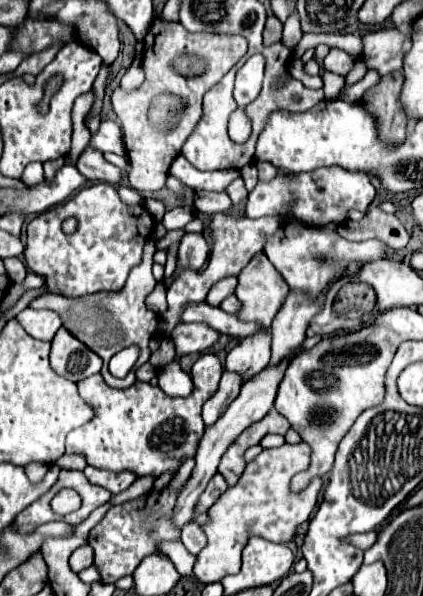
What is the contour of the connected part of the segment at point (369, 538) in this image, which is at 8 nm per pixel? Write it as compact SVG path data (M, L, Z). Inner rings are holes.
M376 530L366 532L366 534L354 534L354 536L350 536L350 542L352 542L352 544L356 544L358 548L366 550L368 546L372 546L372 544L376 542Z

